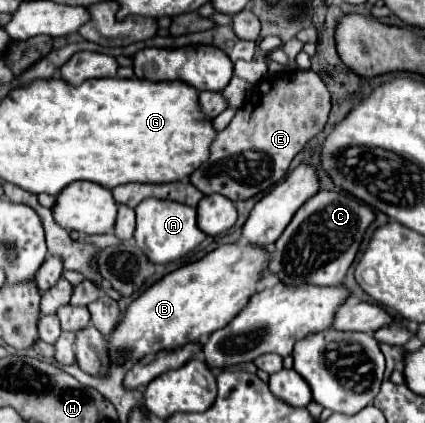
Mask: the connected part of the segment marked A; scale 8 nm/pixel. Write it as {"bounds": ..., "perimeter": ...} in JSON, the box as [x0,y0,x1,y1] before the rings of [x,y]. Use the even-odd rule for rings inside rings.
{"bounds":[135,199,205,263],"perimeter":[[[145,199],[135,207],[135,215],[137,215],[135,241],[147,253],[151,263],[177,261],[205,239],[205,233],[197,229],[197,213],[189,205],[161,199]]]}

